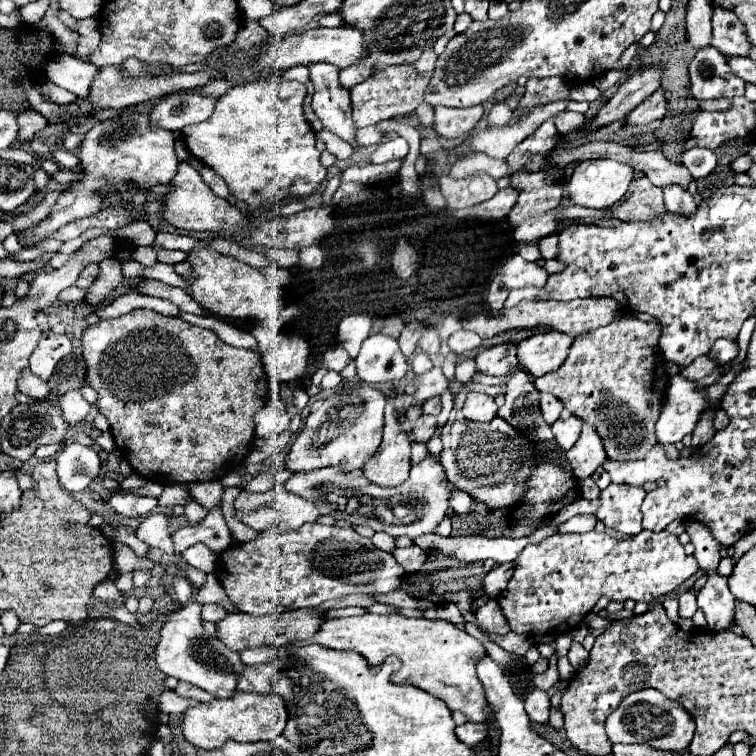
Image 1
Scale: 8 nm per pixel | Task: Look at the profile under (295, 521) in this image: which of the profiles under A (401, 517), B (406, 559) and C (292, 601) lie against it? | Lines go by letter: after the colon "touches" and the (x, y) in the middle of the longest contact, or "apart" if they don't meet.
A: touches (304, 498)
B: apart
C: touches (286, 529)

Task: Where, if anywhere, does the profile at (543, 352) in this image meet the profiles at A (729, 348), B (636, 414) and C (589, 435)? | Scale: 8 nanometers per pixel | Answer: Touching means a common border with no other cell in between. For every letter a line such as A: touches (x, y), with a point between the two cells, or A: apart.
A: apart
B: touches (560, 365)
C: apart

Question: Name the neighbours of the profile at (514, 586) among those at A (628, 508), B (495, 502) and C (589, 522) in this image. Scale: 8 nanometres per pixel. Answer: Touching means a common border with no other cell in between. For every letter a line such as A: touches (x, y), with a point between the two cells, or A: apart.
A: touches (635, 534)
B: apart
C: touches (576, 532)

